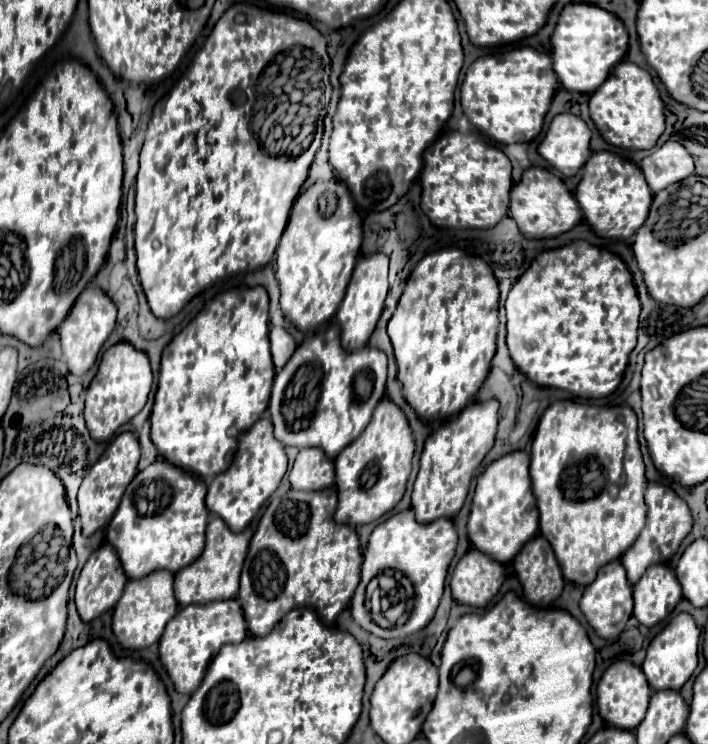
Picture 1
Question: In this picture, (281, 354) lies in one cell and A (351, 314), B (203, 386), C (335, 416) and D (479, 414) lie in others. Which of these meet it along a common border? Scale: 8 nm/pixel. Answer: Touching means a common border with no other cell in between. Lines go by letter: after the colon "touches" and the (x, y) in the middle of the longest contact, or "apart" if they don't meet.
A: apart
B: touches (271, 355)
C: touches (287, 360)
D: apart

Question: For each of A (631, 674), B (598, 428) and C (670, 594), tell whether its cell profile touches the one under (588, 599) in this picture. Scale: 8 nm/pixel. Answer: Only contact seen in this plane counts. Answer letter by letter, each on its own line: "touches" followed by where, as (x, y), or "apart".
A: apart
B: touches (599, 570)
C: touches (632, 600)

